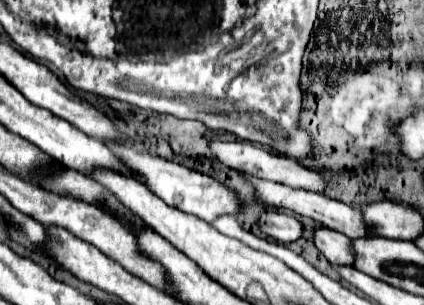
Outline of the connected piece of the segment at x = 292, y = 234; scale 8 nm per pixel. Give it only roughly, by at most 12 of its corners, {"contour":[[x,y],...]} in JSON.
{"contour":[[264,212],[262,230],[278,242],[296,242],[304,226],[286,214]]}

